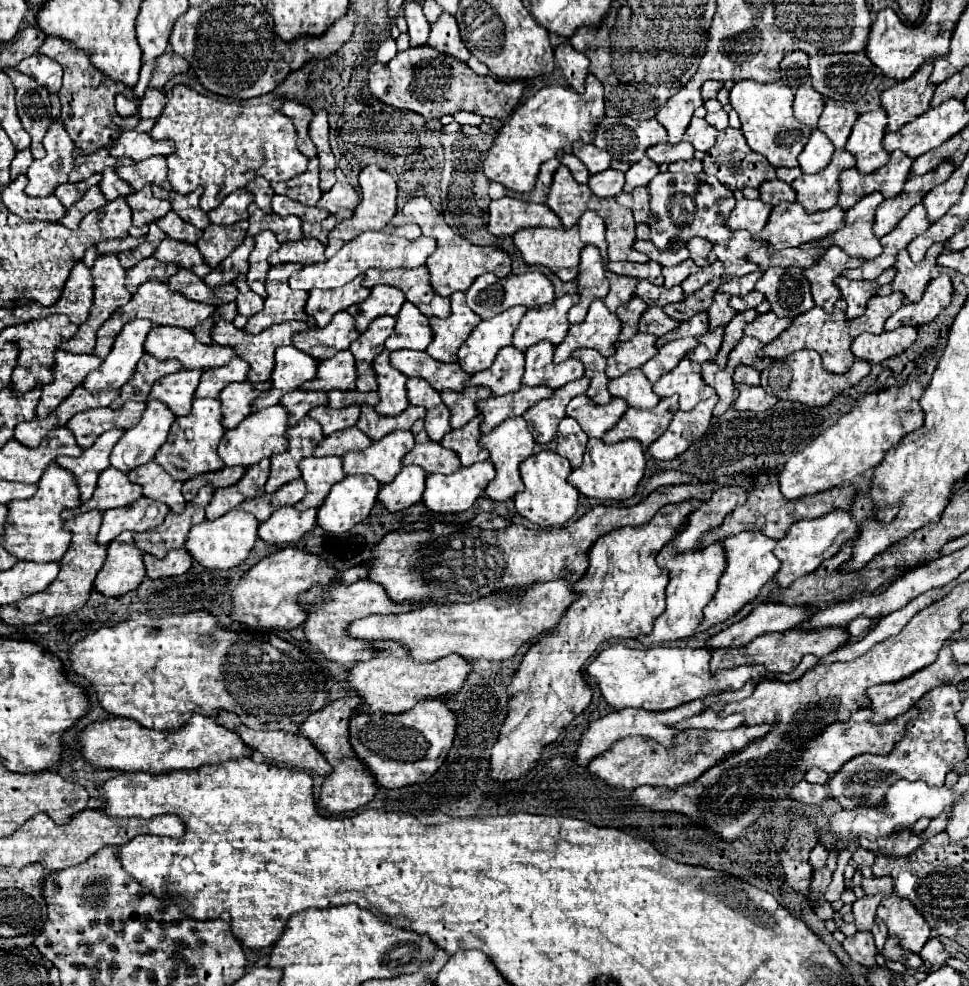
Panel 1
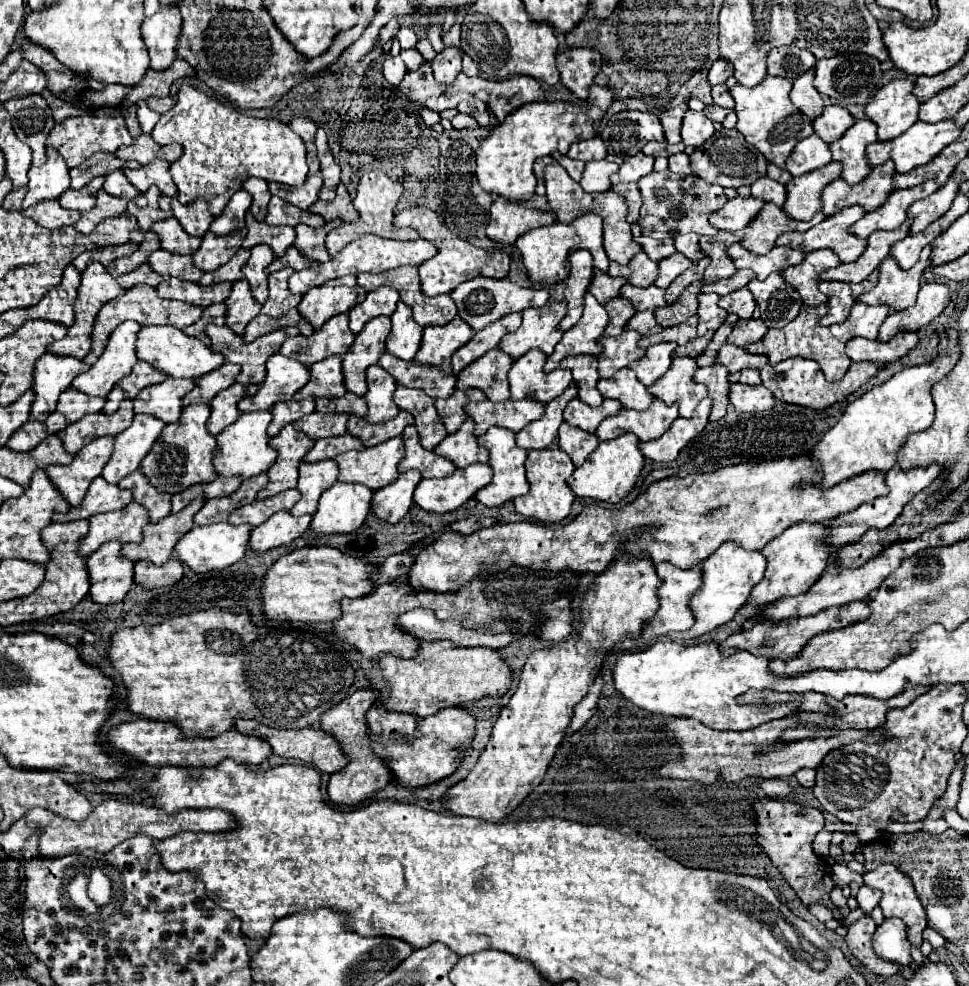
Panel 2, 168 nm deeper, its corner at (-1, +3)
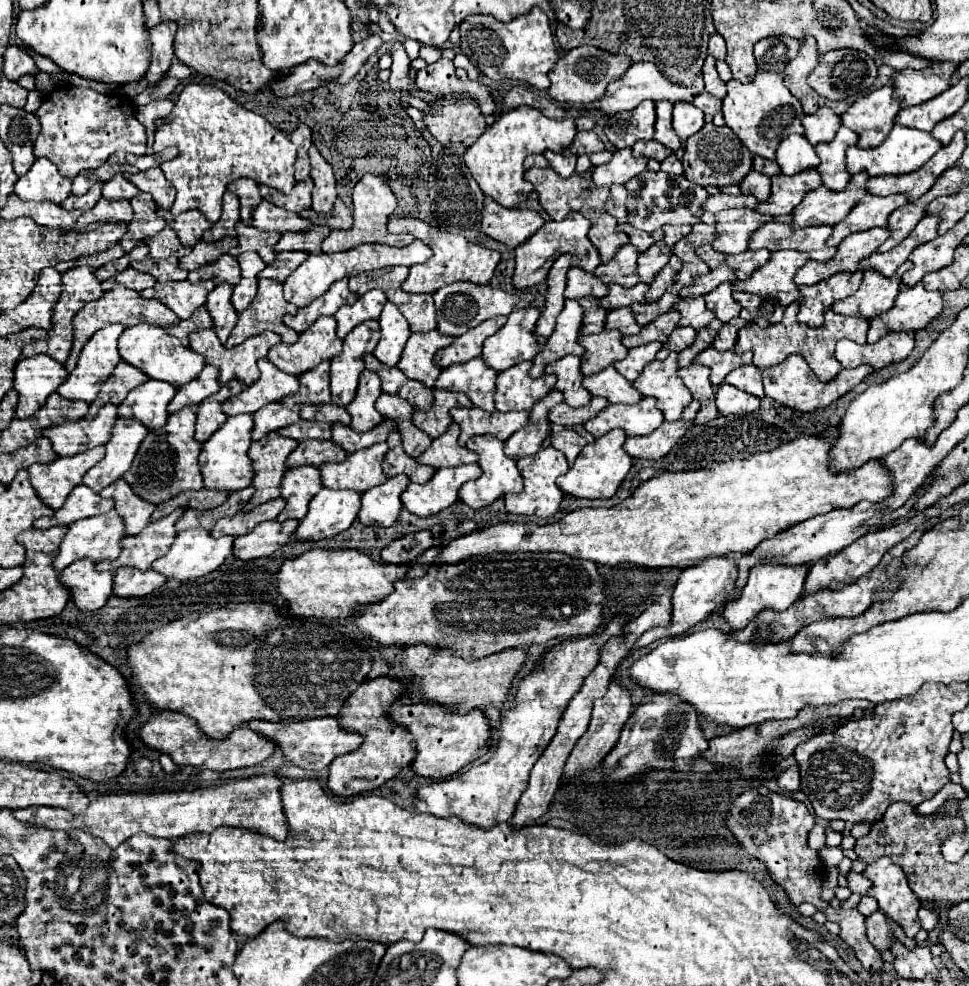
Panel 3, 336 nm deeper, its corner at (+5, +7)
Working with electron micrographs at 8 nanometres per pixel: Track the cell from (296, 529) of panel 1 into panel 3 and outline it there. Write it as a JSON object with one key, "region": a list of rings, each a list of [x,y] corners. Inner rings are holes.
{"region":[[[299,520],[261,522],[249,534],[235,538],[233,552],[241,560],[271,556],[275,550],[279,550],[283,544],[289,542],[289,538],[297,530],[297,526],[299,526]]]}

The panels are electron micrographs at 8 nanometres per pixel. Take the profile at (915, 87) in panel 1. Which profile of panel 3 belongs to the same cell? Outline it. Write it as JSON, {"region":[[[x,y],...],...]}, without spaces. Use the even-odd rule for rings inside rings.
{"region":[[[881,86],[871,94],[853,102],[853,106],[841,116],[843,124],[857,132],[861,148],[873,148],[881,144],[889,130],[895,126],[895,116],[901,110],[901,98],[893,94],[893,86]]]}

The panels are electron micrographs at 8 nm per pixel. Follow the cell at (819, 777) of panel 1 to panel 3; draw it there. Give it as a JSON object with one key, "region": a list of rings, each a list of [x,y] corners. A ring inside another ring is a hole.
{"region":[[[793,764],[791,768],[787,768],[779,778],[777,784],[781,790],[799,790],[799,766]]]}

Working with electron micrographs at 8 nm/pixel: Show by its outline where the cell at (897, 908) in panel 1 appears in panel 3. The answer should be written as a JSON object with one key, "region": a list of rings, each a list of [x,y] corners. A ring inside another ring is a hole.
{"region":[[[885,856],[867,866],[863,876],[873,882],[869,896],[879,902],[879,910],[897,922],[909,938],[915,938],[915,934],[921,930],[921,922],[917,918],[921,902],[911,892],[901,866]]]}

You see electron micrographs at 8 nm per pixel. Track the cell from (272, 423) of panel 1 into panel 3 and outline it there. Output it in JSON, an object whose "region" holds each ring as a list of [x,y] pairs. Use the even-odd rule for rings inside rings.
{"region":[[[251,414],[229,416],[227,422],[203,444],[201,454],[199,454],[199,466],[201,466],[201,474],[205,478],[205,488],[235,492],[253,482],[253,460],[249,458],[251,430],[253,430]]]}

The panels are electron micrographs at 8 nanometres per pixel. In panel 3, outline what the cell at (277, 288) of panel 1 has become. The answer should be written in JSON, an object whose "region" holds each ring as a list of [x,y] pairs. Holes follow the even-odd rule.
{"region":[[[269,278],[259,280],[259,292],[257,292],[255,300],[251,302],[251,306],[247,310],[243,310],[239,314],[239,322],[231,330],[231,336],[225,346],[227,348],[237,346],[245,338],[261,334],[265,330],[273,330],[273,332],[281,334],[283,342],[287,342],[287,344],[297,342],[299,334],[293,328],[283,324],[283,316],[289,312],[295,314],[297,308],[293,304],[285,302],[283,284],[273,282]]]}

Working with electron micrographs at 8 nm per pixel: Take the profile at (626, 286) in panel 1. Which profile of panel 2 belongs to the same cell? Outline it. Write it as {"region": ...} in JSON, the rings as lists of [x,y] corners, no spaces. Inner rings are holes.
{"region":[[[593,270],[593,278],[591,278],[591,284],[587,290],[597,298],[599,304],[603,304],[611,298],[617,298],[619,290],[625,282],[627,282],[625,278],[611,278],[611,276],[603,274],[601,270]]]}

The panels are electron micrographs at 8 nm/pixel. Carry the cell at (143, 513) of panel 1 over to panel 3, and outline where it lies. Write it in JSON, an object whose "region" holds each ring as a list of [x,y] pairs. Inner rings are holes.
{"region":[[[109,510],[107,514],[93,516],[93,518],[83,518],[81,522],[73,522],[69,524],[69,532],[59,546],[59,554],[53,560],[53,566],[57,570],[63,570],[81,558],[91,558],[93,562],[99,562],[105,558],[115,560],[121,554],[123,536],[125,536],[125,520],[121,518],[121,514],[117,514],[117,510]]]}

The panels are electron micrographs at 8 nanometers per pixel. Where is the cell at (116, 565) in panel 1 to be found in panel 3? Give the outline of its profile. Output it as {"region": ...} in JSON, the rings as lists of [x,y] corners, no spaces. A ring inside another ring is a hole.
{"region":[[[89,558],[61,570],[61,582],[69,588],[75,606],[85,612],[99,610],[113,594],[113,572],[99,572]]]}

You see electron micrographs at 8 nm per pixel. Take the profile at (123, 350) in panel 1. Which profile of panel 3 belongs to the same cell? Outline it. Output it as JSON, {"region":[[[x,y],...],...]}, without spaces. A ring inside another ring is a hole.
{"region":[[[109,324],[105,328],[101,328],[83,348],[81,358],[77,362],[77,368],[69,374],[69,378],[59,386],[59,394],[67,400],[85,400],[85,402],[93,402],[97,398],[97,392],[101,388],[101,382],[105,382],[105,378],[109,378],[109,374],[113,372],[113,368],[117,366],[117,362],[121,362],[119,350],[117,350],[117,342],[119,336],[123,334],[125,326],[121,324]]]}

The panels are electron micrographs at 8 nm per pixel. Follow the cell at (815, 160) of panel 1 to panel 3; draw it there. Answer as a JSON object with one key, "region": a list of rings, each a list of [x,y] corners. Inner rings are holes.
{"region":[[[799,134],[785,138],[777,148],[777,164],[787,176],[793,176],[807,168],[815,168],[817,162],[819,158],[815,154],[815,148],[809,144],[809,140],[805,140]]]}

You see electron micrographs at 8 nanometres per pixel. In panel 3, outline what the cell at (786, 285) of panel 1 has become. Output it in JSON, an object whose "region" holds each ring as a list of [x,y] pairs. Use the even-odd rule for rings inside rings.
{"region":[[[735,290],[733,298],[749,310],[751,318],[755,324],[759,324],[761,328],[769,326],[769,324],[777,324],[783,318],[783,308],[777,302],[777,298],[773,296],[759,296],[759,294],[749,294],[743,290]]]}

